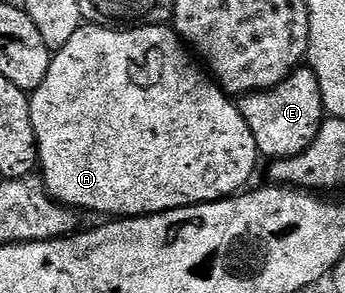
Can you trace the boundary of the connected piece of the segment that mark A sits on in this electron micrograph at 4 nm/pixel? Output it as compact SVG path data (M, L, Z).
M99 23L94 24L84 24L77 35L65 43L65 47L57 50L51 58L51 66L41 87L30 94L33 131L39 144L41 180L48 197L72 211L88 209L91 213L108 213L106 216L111 219L130 219L152 217L155 213L168 213L190 205L205 205L208 201L221 201L246 190L252 184L250 181L255 173L255 164L261 161L257 139L253 139L253 131L249 131L249 123L245 123L238 104L200 68L174 28L167 25L104 27Z

